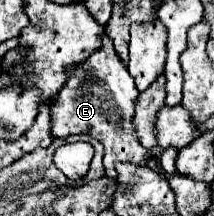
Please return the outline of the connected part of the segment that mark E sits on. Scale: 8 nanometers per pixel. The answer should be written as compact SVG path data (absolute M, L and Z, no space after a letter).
M102 34L102 48L92 52L82 64L66 68L66 82L60 92L54 96L54 118L52 132L56 138L66 138L70 134L90 134L100 140L104 146L104 168L106 176L114 178L114 162L132 162L132 164L150 164L154 170L160 170L156 164L148 162L150 152L134 140L134 100L138 90L134 78L122 64L120 56L114 50L108 34Z

